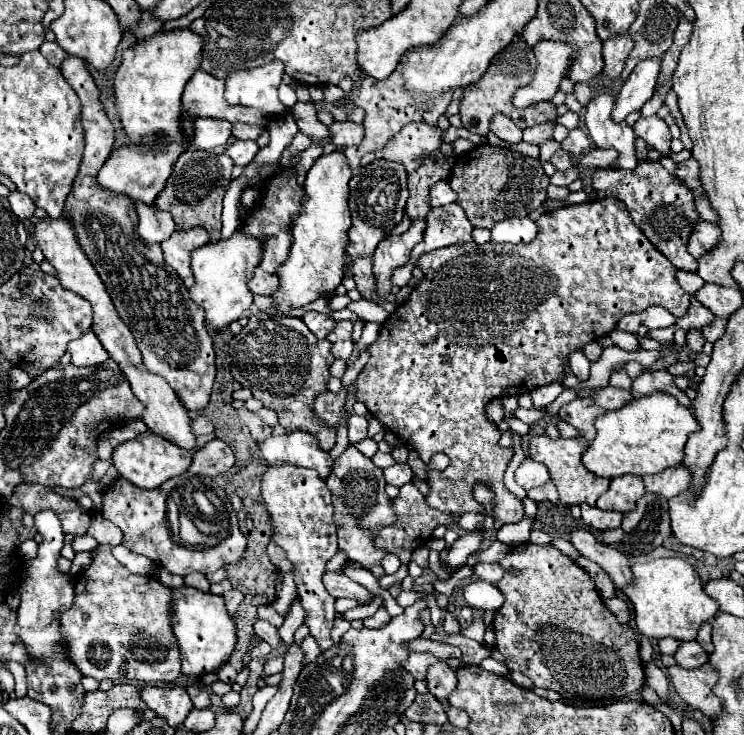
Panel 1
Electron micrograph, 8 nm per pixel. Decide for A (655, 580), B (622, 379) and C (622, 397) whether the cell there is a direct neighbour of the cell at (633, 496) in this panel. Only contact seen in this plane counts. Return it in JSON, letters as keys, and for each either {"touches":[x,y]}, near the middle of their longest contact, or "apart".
{"A":"apart","B":"apart","C":"apart"}

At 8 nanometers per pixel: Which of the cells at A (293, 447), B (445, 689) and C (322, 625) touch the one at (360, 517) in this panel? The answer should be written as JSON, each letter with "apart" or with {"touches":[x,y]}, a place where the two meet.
{"A":{"touches":[331,470]},"B":"apart","C":{"touches":[333,512]}}

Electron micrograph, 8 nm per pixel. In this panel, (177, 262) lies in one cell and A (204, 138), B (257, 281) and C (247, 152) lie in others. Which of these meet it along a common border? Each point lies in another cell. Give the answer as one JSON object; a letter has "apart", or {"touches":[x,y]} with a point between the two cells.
{"A":"apart","B":"apart","C":"apart"}

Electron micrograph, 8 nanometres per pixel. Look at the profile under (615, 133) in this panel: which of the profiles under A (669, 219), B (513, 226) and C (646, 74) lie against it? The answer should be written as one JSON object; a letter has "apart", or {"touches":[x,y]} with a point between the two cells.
{"A":{"touches":[624,168]},"B":"apart","C":{"touches":[611,113]}}

